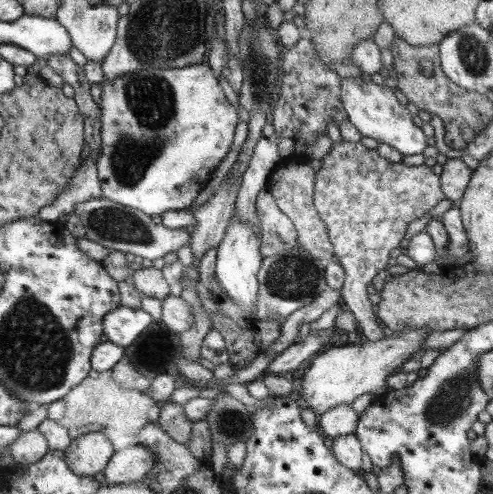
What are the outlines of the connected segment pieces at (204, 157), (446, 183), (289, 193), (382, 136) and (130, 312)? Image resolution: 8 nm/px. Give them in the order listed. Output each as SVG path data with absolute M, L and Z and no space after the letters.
M189 65L184 68L138 70L122 74L114 80L102 80L100 96L101 152L95 160L97 176L104 198L134 207L152 216L166 210L191 209L192 200L208 184L220 160L230 150L238 114L226 100L218 78L208 66Z
M450 159L443 165L443 172L440 174L443 191L446 198L456 204L461 200L470 183L473 170L466 166L462 159Z
M300 161L281 163L269 177L266 190L275 198L279 209L294 223L295 229L298 231L297 242L301 244L301 247L311 252L314 258L330 262L335 254L335 247L331 242L327 223L324 222L324 218L320 216L315 207L314 176L316 176L316 172L309 164L300 164Z
M362 76L340 80L342 106L350 121L360 131L361 136L374 138L379 144L393 146L403 156L422 154L428 146L422 128L412 122L412 114L398 104L394 92L386 85L378 86L374 82L364 82Z
M119 306L104 317L103 334L114 344L126 348L153 322L152 316L143 309Z

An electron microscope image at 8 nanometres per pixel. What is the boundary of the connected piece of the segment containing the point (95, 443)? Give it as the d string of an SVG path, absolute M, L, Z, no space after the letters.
M87 429L71 440L64 453L68 468L76 476L94 478L106 468L115 450L112 441L102 431Z

